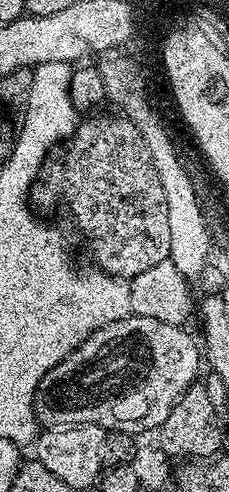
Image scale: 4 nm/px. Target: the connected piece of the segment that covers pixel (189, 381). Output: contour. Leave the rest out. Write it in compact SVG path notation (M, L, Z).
M132 314L95 330L39 382L33 395L33 409L38 421L45 426L94 424L106 432L128 432L136 429L140 420L145 420L150 430L160 428L163 422L167 422L167 414L171 414L182 394L193 387L201 364L203 368L203 352L198 337L196 340L185 330L179 324Z

